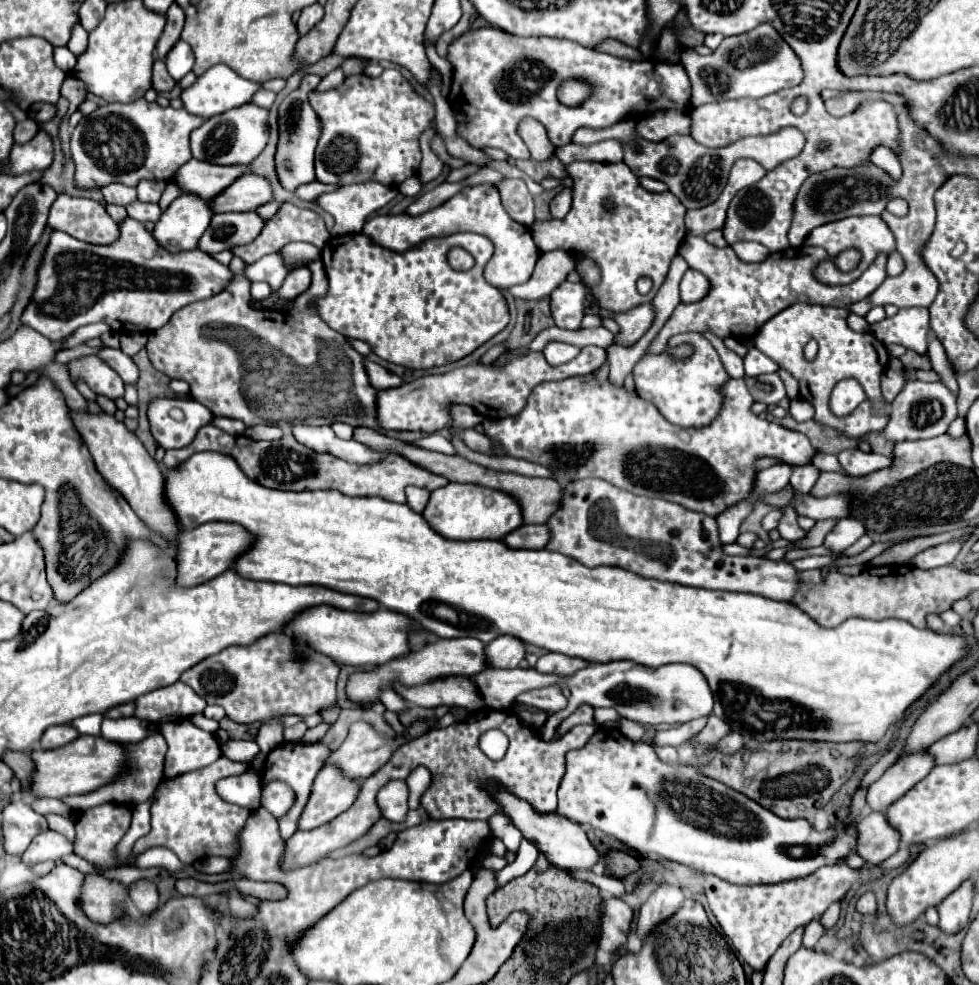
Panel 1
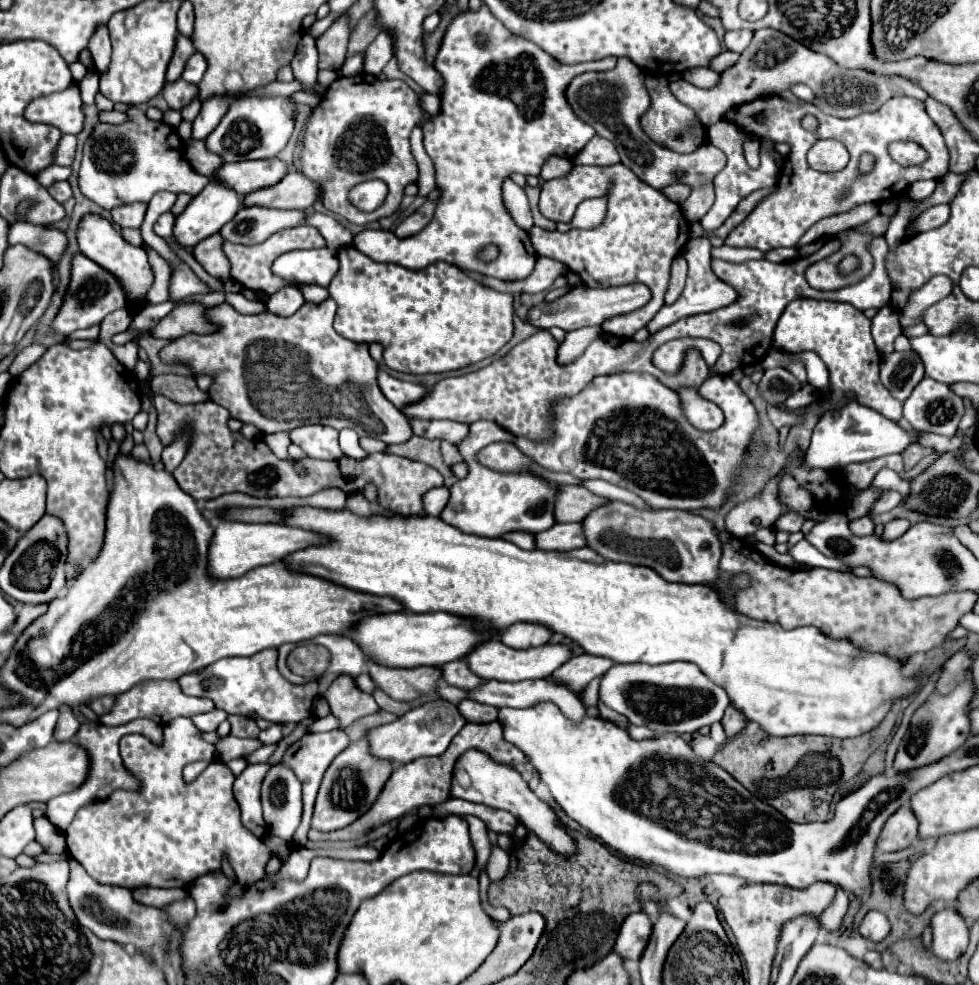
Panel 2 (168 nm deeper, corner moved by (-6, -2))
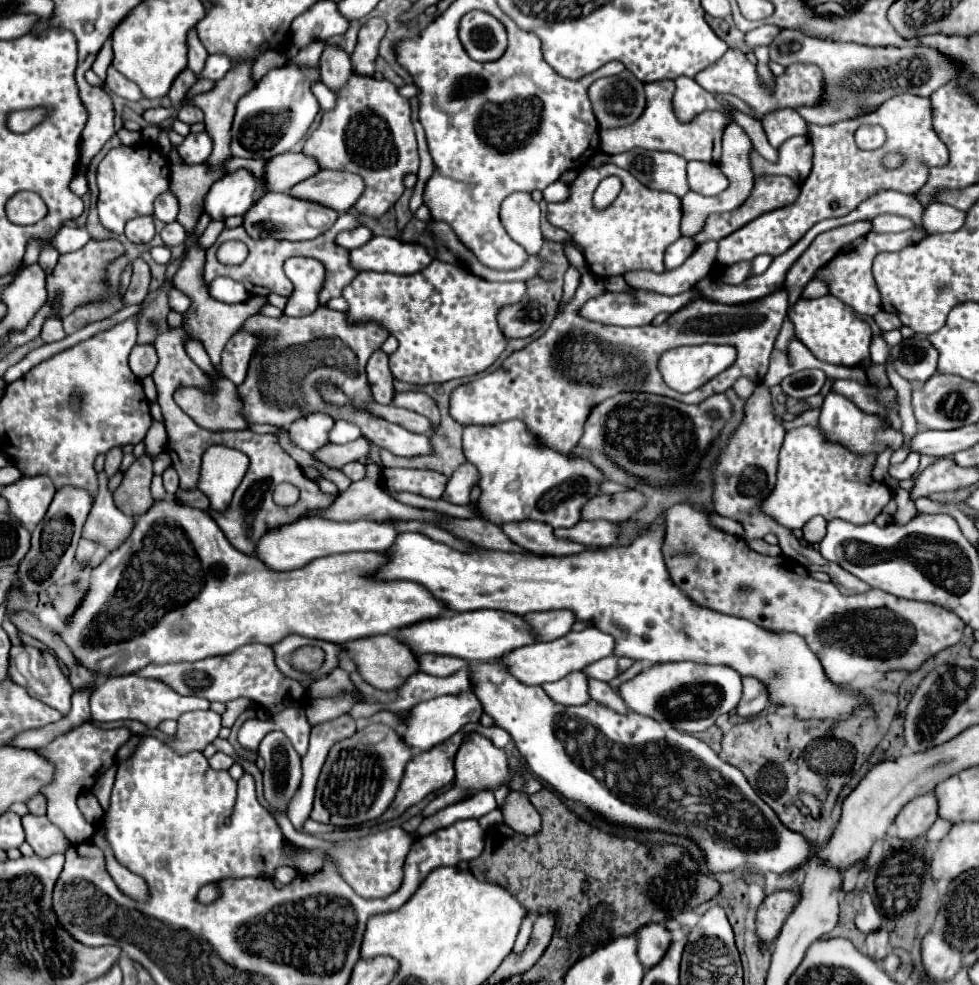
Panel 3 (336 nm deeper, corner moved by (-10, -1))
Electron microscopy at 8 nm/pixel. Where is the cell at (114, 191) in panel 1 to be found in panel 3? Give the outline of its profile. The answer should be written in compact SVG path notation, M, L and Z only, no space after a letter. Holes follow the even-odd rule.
M141 215L137 219L127 221L125 225L125 235L133 243L149 243L155 235L155 225L151 215Z

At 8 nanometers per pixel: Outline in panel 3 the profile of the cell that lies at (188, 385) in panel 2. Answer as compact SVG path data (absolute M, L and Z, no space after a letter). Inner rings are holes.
M211 379L211 391L197 387L179 387L175 403L201 427L217 429L247 429L247 421L239 417L241 403L235 385L229 379Z

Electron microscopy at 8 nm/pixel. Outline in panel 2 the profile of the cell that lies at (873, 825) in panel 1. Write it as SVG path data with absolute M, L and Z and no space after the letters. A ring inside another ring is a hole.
M903 806L885 822L877 840L877 848L881 848L883 852L903 850L911 846L911 842L917 838L917 828L919 820L915 812L911 812L909 806Z

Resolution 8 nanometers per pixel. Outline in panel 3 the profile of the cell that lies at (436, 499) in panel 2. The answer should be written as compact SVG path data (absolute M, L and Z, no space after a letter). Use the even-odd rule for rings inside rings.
M463 463L455 469L453 477L447 483L447 489L443 493L443 499L455 505L467 505L469 503L469 491L471 485L477 483L477 471L471 463Z

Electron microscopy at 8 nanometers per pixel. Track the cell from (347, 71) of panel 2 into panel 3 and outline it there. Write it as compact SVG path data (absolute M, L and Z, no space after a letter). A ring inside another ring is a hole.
M375 17L365 25L359 33L359 41L355 51L351 53L351 65L355 75L373 75L375 73L375 61L379 57L379 39L385 33L385 21Z

